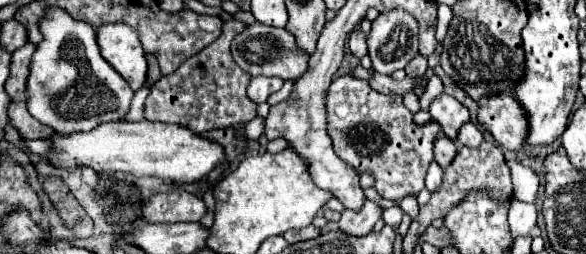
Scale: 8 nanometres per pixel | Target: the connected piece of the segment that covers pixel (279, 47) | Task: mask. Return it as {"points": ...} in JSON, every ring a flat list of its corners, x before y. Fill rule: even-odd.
{"points":[[250,24,246,26,234,40,230,46,232,58,236,60,236,64,246,70,250,76,278,76,284,80,296,80,300,78,306,68,308,68,308,56,302,54,296,44,294,44,294,36,284,30,284,28,272,28,272,26,264,26,264,24]]}

